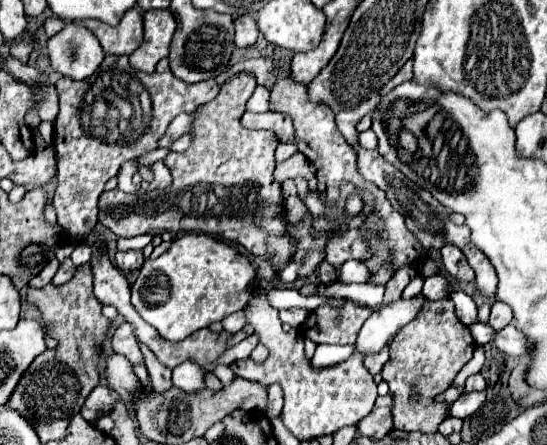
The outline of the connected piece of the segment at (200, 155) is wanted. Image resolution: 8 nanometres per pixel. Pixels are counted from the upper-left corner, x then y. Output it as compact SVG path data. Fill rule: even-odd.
M240 72L226 80L220 94L212 102L198 106L194 112L196 118L188 130L194 138L192 146L184 152L170 152L164 158L164 164L174 178L168 194L176 194L178 200L182 196L182 208L176 202L174 208L166 212L148 214L144 208L148 198L110 190L100 196L100 224L120 238L132 238L156 230L204 232L228 242L238 242L248 252L266 258L276 270L282 270L288 264L294 246L286 234L286 222L280 218L280 184L272 178L278 138L270 130L242 128L240 118L244 102L248 100L248 88L256 88L256 78L248 72ZM136 204L140 204L140 210L134 210Z

